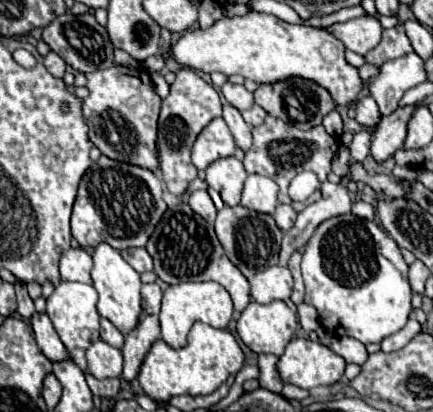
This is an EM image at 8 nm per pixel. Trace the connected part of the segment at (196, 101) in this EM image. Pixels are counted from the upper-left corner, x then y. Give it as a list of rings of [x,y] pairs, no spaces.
[[[180,69],[176,73],[176,81],[170,85],[170,95],[162,101],[160,121],[158,121],[158,139],[156,139],[156,151],[158,151],[158,163],[160,173],[166,189],[174,195],[182,195],[188,185],[198,177],[198,169],[192,163],[192,145],[198,137],[198,133],[216,117],[222,115],[222,103],[216,89],[206,83],[196,71],[192,69]]]

